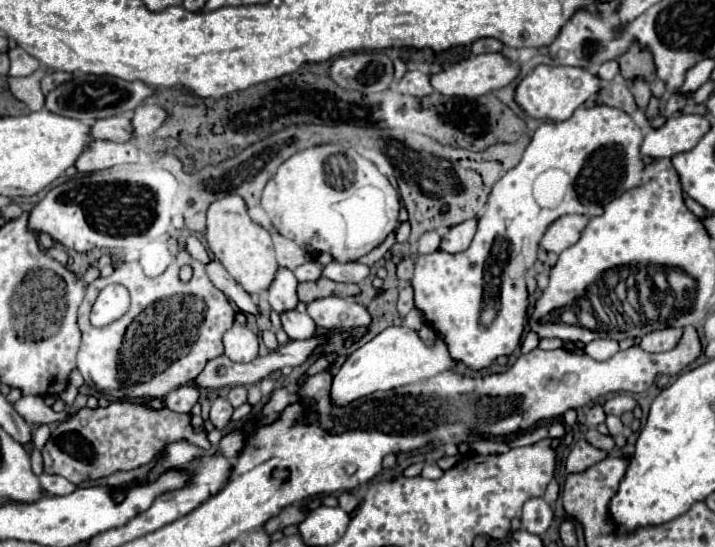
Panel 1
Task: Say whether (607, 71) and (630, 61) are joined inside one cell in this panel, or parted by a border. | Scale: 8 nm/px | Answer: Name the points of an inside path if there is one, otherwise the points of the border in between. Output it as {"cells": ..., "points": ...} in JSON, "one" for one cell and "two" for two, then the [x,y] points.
{"cells":"two","points":[[617,60],[620,65],[620,75]]}

